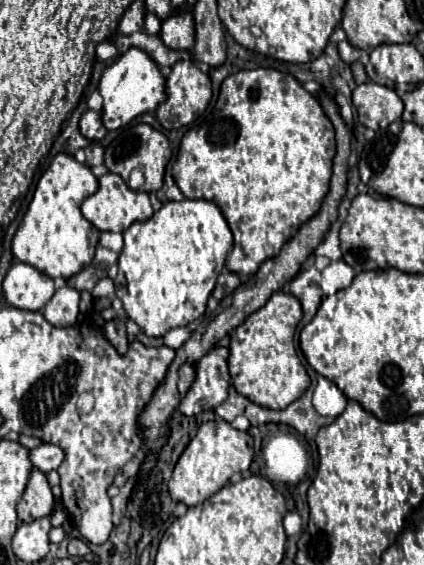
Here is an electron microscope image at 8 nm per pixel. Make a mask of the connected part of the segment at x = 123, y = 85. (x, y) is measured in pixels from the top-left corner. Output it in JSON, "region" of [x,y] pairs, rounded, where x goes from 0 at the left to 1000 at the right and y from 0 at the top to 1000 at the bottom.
{"region":[[[307,83],[297,94],[278,97],[264,115],[255,115],[241,129],[231,161],[245,175],[241,218],[250,228],[278,228],[302,221],[335,200],[358,200],[377,182],[392,179],[392,140],[377,129],[368,108],[335,87]]]}

